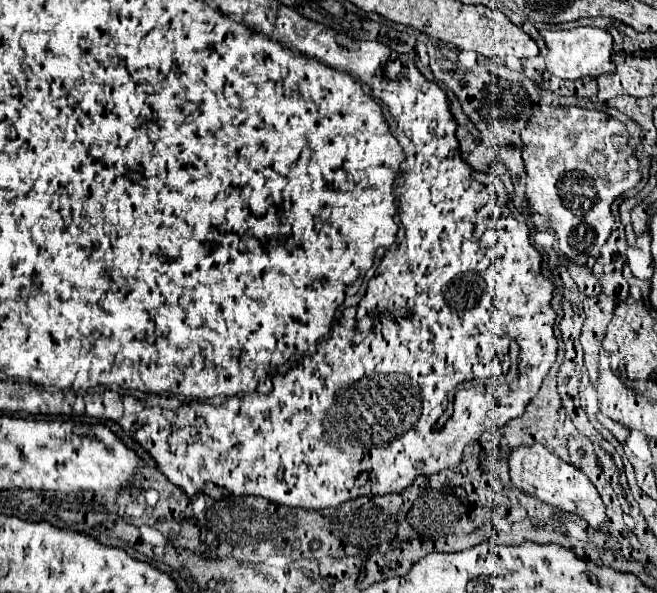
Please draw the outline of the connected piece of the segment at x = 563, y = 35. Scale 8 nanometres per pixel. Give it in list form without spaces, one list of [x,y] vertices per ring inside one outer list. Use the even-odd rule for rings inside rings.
[[[572,28],[572,30],[540,30],[548,46],[546,70],[562,80],[578,80],[584,76],[598,78],[600,74],[614,72],[612,62],[612,36],[600,28]]]

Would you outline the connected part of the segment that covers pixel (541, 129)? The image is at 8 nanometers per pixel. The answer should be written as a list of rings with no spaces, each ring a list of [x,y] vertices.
[[[568,106],[568,108],[544,108],[544,110],[538,110],[532,114],[532,118],[528,120],[526,128],[522,130],[522,142],[524,142],[524,148],[522,148],[522,158],[524,158],[524,166],[526,166],[526,198],[530,202],[530,206],[546,218],[546,224],[554,228],[556,232],[556,238],[558,238],[558,244],[560,244],[560,250],[562,254],[578,264],[578,266],[584,266],[588,264],[590,258],[596,258],[600,248],[604,246],[604,242],[608,240],[610,232],[612,232],[612,226],[614,226],[614,218],[612,218],[612,212],[610,212],[610,206],[612,202],[626,190],[634,188],[638,182],[640,182],[640,174],[638,174],[638,162],[634,158],[634,152],[636,148],[632,144],[628,144],[628,132],[626,132],[626,126],[622,122],[618,122],[616,118],[608,116],[606,112],[600,112],[600,110],[584,110],[584,108],[576,108],[576,106]]]

